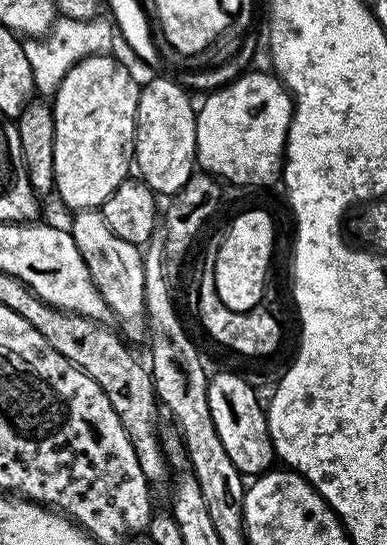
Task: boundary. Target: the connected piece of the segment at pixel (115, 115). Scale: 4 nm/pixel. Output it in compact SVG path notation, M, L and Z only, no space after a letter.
M102 55L88 57L71 71L59 83L59 91L51 98L51 108L55 119L55 179L53 187L56 196L61 196L69 211L96 209L123 183L131 173L133 161L133 132L137 126L137 104L141 94L139 81L129 74L125 65L116 61L116 56Z

